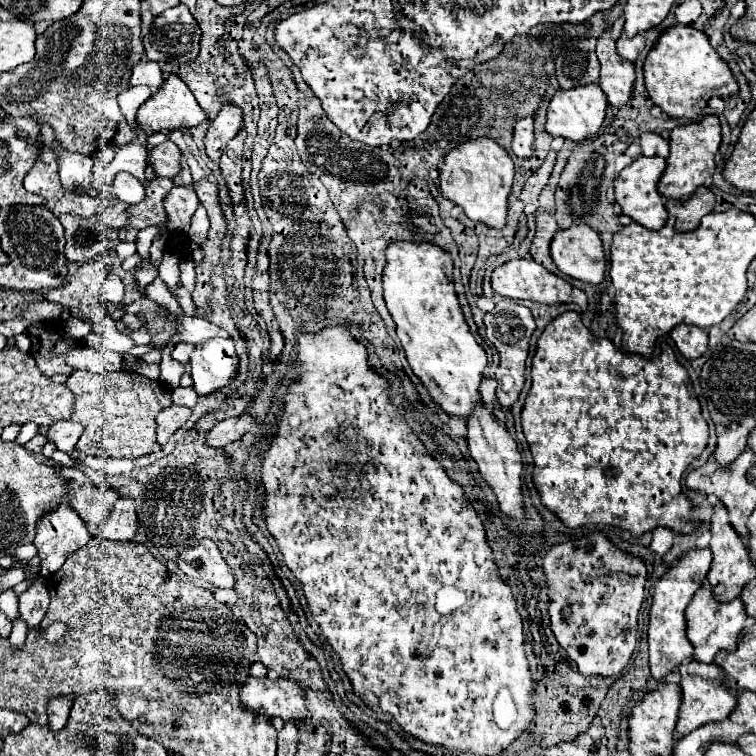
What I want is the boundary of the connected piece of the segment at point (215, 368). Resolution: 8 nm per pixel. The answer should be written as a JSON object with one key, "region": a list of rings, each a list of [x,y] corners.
{"region":[[[215,337],[207,343],[199,343],[187,361],[197,395],[207,395],[229,385],[237,373],[237,363],[239,359],[231,339]]]}

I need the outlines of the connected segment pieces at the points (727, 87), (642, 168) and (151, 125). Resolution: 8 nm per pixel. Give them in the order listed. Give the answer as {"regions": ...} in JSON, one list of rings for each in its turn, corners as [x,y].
{"regions":[[[[673,25],[659,37],[645,57],[643,77],[647,97],[673,119],[695,119],[707,105],[709,97],[729,97],[739,93],[733,73],[711,47],[707,35],[689,25]]],[[[639,157],[631,165],[619,171],[619,177],[613,183],[615,189],[615,203],[621,207],[621,213],[631,217],[635,223],[647,229],[661,229],[667,221],[667,209],[663,205],[661,195],[657,193],[657,181],[665,169],[663,157]]],[[[169,75],[163,87],[157,89],[137,111],[137,123],[147,135],[157,131],[189,129],[199,125],[203,119],[205,111],[177,75]]]]}

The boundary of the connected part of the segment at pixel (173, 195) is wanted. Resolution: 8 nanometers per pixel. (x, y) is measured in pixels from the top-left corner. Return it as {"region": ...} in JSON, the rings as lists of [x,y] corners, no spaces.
{"region":[[[173,185],[173,189],[163,199],[167,213],[167,233],[187,233],[197,205],[199,199],[191,185]]]}

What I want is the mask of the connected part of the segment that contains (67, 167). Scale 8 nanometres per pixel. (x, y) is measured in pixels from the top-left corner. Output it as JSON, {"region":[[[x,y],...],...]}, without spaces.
{"region":[[[59,151],[59,177],[65,189],[73,193],[85,193],[93,183],[93,159],[79,153]]]}

